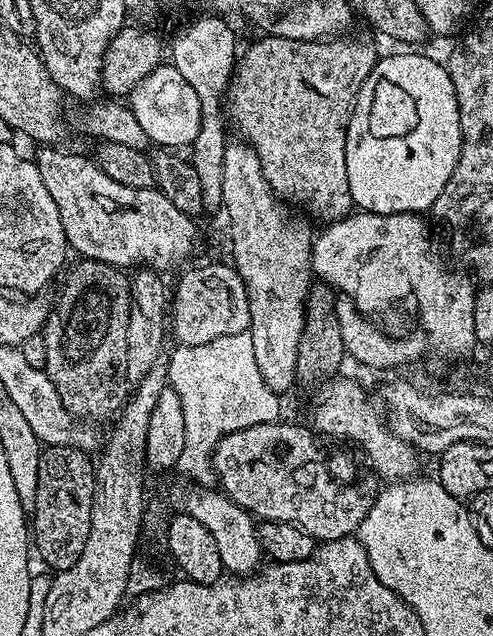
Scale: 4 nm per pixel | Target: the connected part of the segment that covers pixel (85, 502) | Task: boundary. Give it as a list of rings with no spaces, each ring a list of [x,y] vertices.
[[[70,446],[45,447],[38,462],[38,498],[34,498],[34,510],[30,513],[30,532],[34,537],[34,552],[52,567],[53,573],[66,570],[78,562],[82,546],[86,546],[86,534],[90,534],[90,514],[94,506],[96,489],[96,464],[89,453]]]

